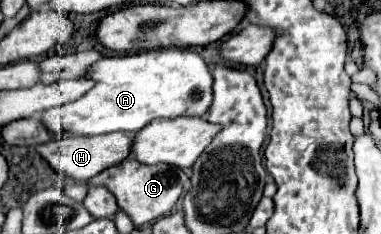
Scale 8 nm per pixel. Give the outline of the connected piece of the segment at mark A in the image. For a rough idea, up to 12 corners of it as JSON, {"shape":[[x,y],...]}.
{"shape":[[186,49],[104,57],[80,99],[40,121],[58,137],[138,133],[198,115],[212,75]]}

